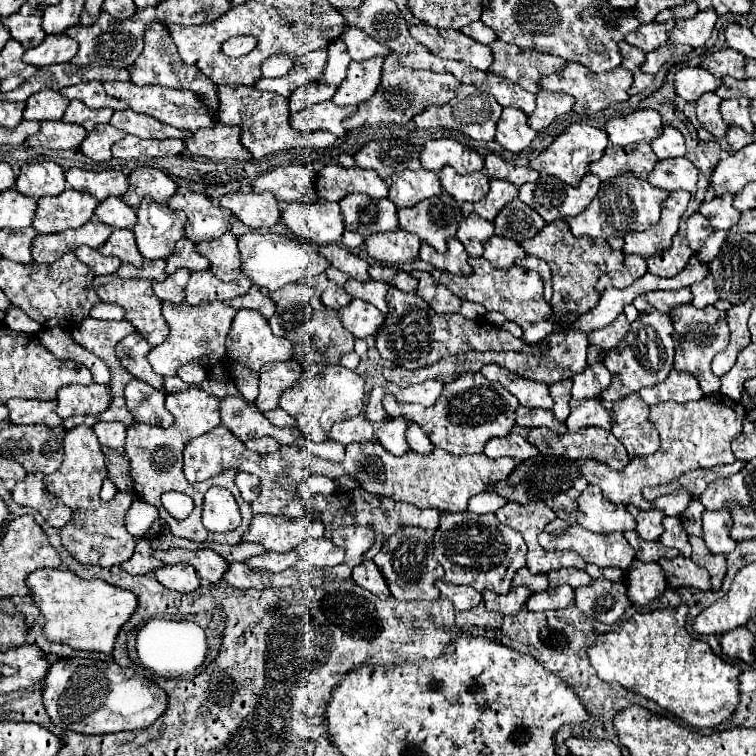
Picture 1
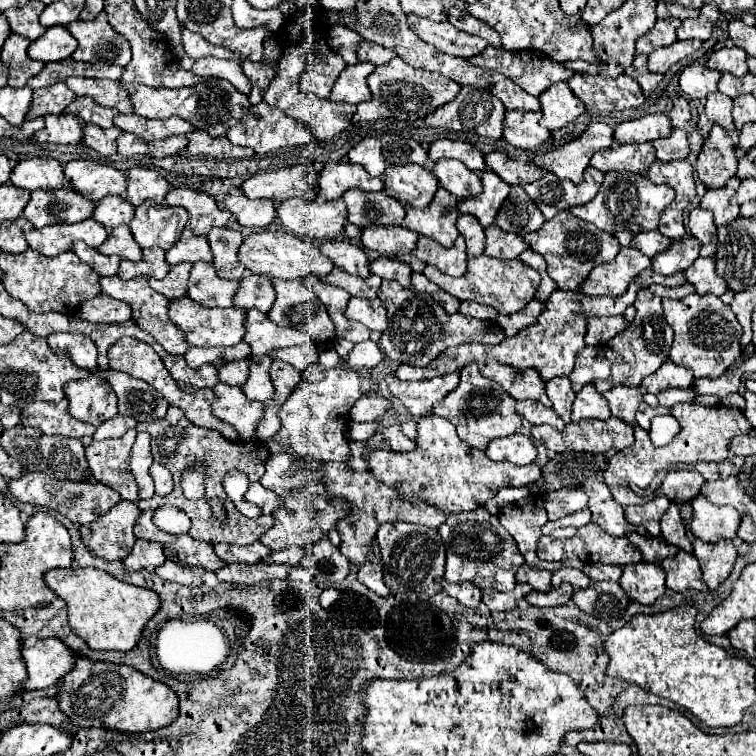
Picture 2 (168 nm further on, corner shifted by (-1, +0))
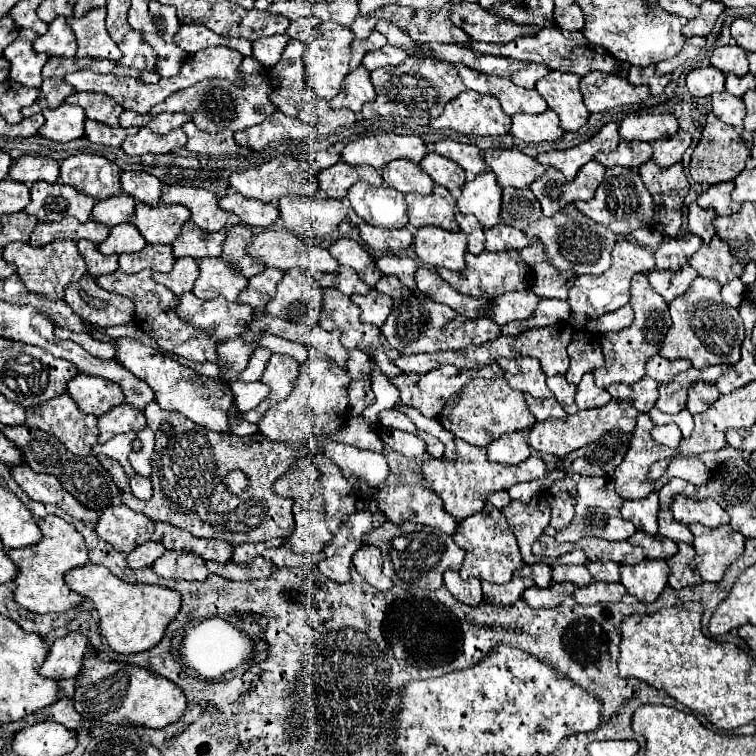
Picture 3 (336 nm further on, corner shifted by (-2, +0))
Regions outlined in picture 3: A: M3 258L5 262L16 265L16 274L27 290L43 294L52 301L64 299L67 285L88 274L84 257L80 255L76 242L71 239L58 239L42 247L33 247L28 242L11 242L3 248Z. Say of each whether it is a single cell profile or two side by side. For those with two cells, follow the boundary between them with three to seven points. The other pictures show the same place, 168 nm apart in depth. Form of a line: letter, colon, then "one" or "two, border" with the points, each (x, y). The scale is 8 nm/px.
A: one

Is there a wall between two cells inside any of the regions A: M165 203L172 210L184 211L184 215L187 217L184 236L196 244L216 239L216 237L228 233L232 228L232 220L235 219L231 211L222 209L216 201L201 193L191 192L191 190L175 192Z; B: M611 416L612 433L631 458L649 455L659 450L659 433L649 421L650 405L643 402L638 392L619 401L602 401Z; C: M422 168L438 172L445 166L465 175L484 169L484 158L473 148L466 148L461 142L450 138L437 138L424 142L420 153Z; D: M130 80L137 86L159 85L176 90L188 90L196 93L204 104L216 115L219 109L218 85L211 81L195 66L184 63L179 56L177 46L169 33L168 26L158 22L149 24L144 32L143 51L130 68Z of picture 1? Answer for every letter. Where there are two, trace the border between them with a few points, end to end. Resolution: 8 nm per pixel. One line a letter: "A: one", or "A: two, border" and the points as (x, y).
A: one
B: one
C: one
D: one

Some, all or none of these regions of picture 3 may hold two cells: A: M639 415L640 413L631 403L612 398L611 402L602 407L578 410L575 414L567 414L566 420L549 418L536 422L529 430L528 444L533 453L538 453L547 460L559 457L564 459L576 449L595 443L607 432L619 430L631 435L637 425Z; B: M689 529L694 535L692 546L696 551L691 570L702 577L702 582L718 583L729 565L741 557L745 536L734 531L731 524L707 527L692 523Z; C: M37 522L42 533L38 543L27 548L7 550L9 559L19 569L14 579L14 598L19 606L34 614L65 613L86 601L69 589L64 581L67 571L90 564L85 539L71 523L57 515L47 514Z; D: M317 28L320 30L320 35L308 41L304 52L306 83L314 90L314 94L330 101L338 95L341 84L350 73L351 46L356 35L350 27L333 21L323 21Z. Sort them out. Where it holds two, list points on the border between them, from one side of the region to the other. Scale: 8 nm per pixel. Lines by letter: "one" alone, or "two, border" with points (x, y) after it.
A: one
B: one
C: one
D: one

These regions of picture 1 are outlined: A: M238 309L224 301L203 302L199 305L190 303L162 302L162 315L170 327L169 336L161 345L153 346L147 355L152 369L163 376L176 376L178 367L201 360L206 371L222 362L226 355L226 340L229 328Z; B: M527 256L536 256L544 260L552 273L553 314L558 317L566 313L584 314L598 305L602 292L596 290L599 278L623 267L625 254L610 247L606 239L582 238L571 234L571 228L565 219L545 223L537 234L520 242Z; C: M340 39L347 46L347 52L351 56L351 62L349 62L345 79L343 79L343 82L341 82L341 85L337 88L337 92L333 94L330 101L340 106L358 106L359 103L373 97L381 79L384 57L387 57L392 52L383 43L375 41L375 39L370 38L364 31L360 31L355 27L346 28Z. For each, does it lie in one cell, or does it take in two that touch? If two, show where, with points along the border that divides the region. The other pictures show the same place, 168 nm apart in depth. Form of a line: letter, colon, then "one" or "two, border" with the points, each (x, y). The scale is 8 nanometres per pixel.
A: one
B: one
C: two, border (383, 58), (380, 55), (363, 60), (351, 60)

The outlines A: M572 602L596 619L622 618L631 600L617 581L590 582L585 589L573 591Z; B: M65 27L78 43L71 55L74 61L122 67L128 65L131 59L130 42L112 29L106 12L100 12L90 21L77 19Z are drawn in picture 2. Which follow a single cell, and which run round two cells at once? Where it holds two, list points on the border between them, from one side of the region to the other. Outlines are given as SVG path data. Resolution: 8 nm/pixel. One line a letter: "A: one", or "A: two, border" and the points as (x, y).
A: one
B: one

